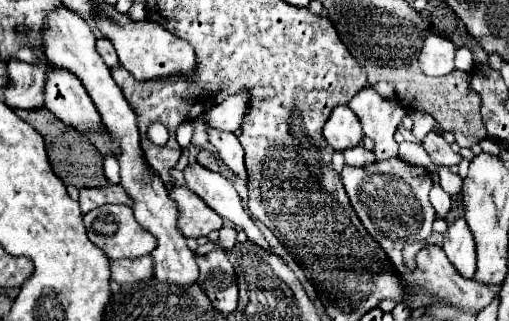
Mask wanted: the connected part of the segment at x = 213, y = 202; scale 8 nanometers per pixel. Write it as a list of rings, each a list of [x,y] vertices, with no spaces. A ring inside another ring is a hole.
[[[190,163],[184,169],[184,179],[188,189],[192,189],[198,197],[202,197],[214,211],[218,211],[220,217],[232,221],[236,229],[244,229],[252,243],[272,251],[270,245],[264,241],[260,229],[250,221],[250,215],[246,213],[236,189],[230,185],[230,181],[224,175],[212,173],[200,163]]]

